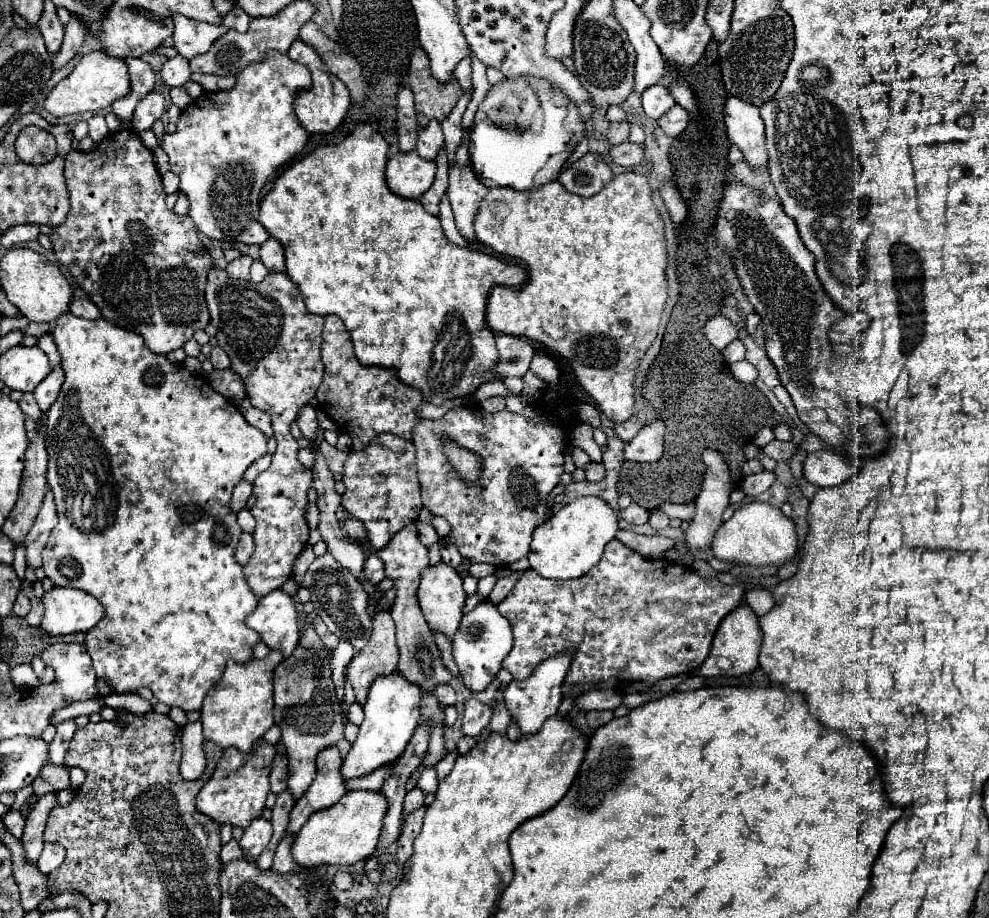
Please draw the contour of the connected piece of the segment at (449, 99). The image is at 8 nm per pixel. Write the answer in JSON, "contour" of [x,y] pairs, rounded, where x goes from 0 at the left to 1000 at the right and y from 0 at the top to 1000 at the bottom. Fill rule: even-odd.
{"contour":[[[420,53],[418,62],[416,62],[416,71],[414,71],[414,95],[420,103],[420,119],[422,119],[422,132],[424,136],[432,136],[434,130],[442,130],[448,132],[450,125],[456,121],[456,117],[460,114],[460,110],[464,108],[464,93],[460,93],[460,84],[456,84],[452,90],[444,90],[436,77],[434,77],[434,64],[432,58],[428,53]]]}

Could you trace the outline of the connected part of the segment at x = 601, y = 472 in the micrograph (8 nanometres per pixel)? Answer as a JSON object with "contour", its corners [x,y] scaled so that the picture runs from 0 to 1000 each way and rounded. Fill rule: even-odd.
{"contour":[[[594,504],[592,507],[592,517],[594,517],[594,524],[610,524],[612,522],[612,509],[610,504]]]}

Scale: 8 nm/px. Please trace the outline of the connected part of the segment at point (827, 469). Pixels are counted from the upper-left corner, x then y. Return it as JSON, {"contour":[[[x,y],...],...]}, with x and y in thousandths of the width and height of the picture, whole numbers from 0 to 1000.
{"contour":[[[844,491],[818,493],[812,504],[812,520],[826,531],[850,528],[852,524],[860,522],[867,513],[869,513],[867,500],[860,498],[858,502],[858,498],[854,500]]]}

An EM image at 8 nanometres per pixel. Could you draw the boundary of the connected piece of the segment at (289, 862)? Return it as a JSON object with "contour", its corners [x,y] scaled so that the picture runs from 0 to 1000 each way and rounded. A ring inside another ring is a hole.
{"contour":[[[286,914],[278,927],[278,936],[276,936],[276,949],[280,951],[292,951],[292,949],[302,949],[304,944],[296,938],[294,934],[294,918],[296,914]]]}

